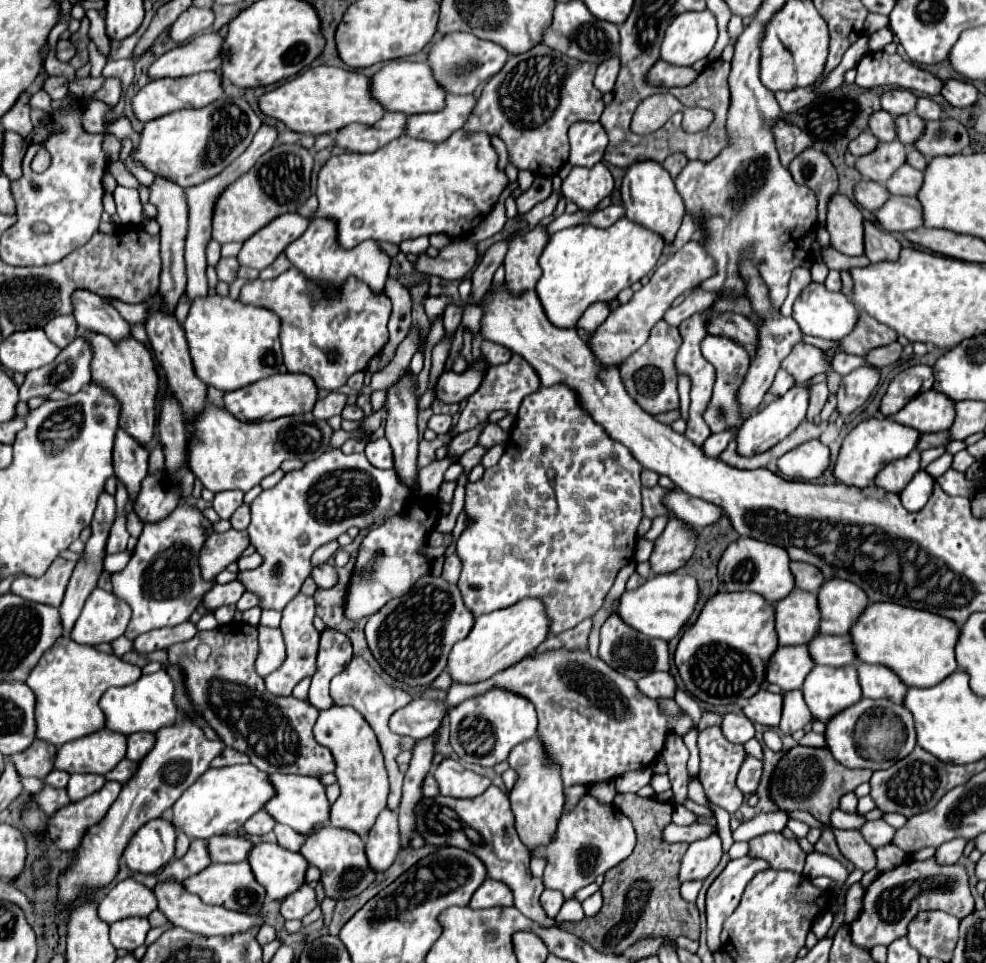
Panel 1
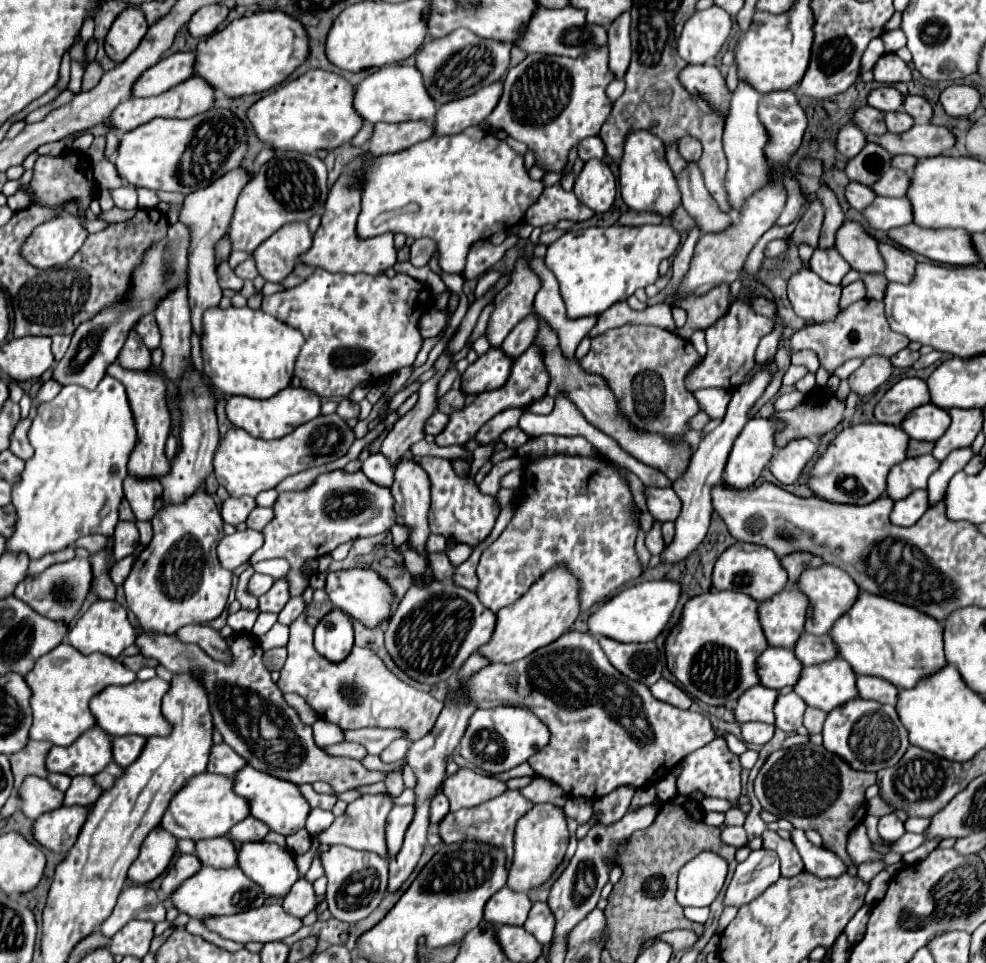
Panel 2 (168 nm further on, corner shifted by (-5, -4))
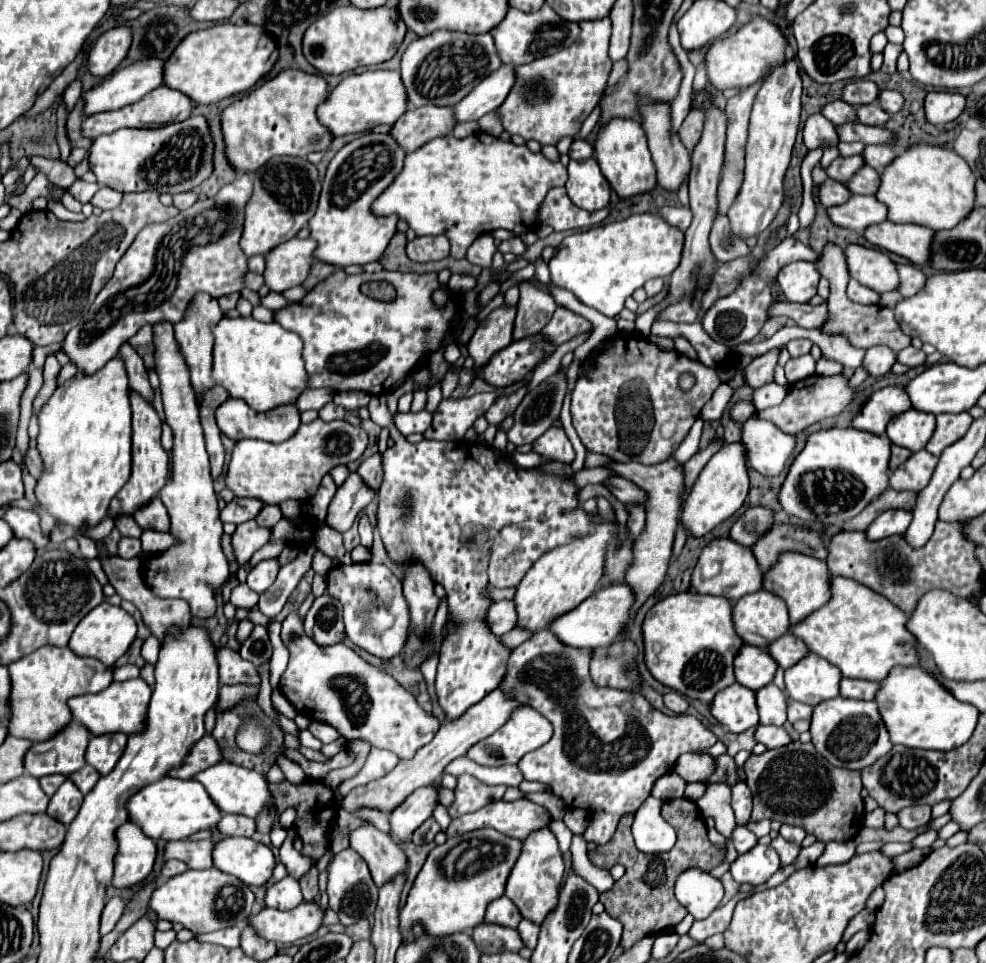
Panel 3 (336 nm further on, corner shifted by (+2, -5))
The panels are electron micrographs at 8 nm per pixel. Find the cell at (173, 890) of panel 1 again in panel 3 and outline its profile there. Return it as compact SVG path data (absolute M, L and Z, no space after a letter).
M303 901L291 911L263 909L259 915L249 917L249 923L261 937L273 943L291 945L319 931L319 927L323 925L323 915L325 911L317 901Z

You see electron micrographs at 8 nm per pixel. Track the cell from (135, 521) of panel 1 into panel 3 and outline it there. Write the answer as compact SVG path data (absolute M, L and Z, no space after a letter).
M143 531L141 535L141 543L145 551L151 553L161 553L163 549L167 549L169 545L175 543L175 537L171 537L171 533L157 533L157 531Z

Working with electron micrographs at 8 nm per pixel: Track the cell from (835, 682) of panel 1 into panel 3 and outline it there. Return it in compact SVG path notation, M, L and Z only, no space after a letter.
M807 653L799 663L785 669L787 695L795 701L815 707L825 699L839 695L841 671L815 653Z

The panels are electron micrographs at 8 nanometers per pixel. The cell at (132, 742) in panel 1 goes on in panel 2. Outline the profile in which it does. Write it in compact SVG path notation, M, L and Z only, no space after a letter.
M124 736L124 740L114 738L114 762L122 768L128 768L142 754L144 744L144 736Z

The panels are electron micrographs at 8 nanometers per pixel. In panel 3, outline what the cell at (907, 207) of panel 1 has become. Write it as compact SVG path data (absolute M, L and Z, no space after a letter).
M851 195L849 201L843 205L835 205L827 209L827 215L833 225L851 229L851 231L863 231L869 225L881 223L887 219L887 209L881 205L875 197L865 195Z

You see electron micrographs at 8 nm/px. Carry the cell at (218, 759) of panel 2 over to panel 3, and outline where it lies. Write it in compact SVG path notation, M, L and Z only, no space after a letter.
M203 735L201 741L197 741L189 749L187 757L181 761L181 767L169 769L167 775L177 777L177 779L189 779L195 773L199 773L201 769L207 769L209 765L215 765L217 761L221 761L221 749L219 749L217 741L211 735Z

